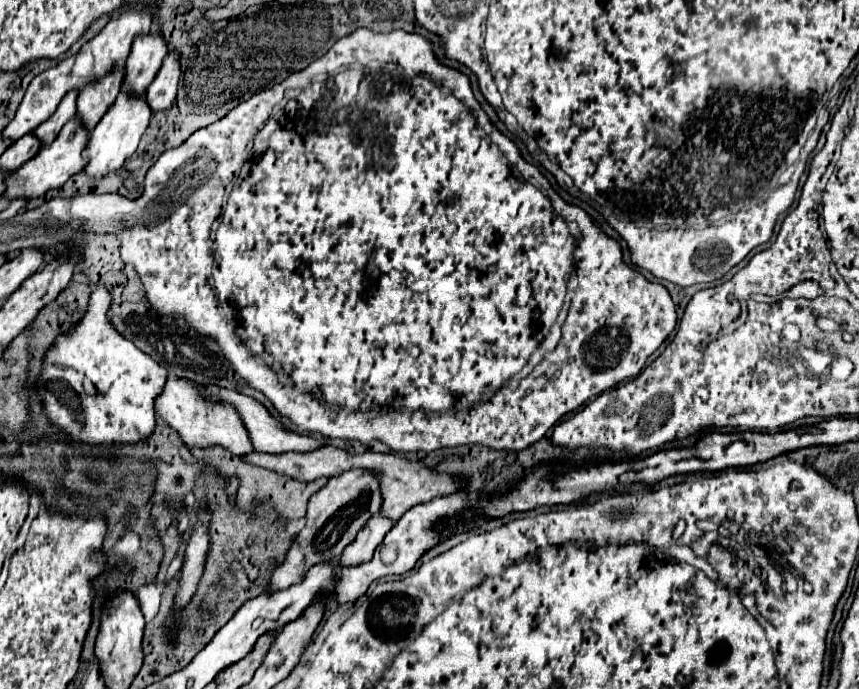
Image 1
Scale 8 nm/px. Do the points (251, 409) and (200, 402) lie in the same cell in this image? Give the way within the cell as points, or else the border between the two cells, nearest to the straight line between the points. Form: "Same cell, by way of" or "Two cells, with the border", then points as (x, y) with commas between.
Two cells, with the border (204, 387), (206, 393), (213, 396), (214, 399), (231, 403), (238, 409), (251, 437), (253, 448), (256, 451)

